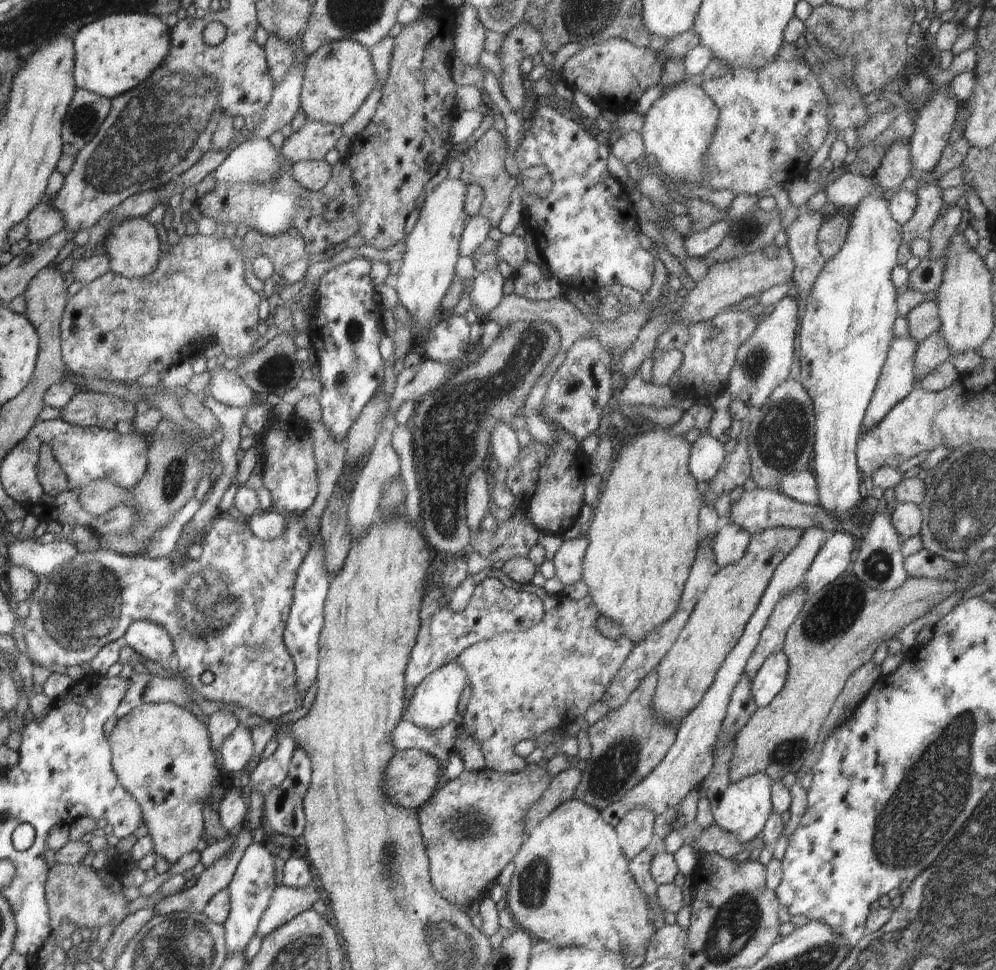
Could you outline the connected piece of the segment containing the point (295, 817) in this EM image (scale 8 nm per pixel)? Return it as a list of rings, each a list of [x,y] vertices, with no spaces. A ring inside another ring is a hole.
[[[298,746],[293,753],[288,775],[277,788],[272,788],[263,796],[264,820],[278,834],[291,839],[300,838],[305,830],[305,813],[303,810],[303,797],[308,791],[311,782],[311,759],[308,754]]]

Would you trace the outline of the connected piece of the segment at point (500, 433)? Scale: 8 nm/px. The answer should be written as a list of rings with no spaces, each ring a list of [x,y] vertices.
[[[497,423],[491,435],[491,447],[496,465],[512,471],[520,463],[521,448],[518,436],[506,423]]]

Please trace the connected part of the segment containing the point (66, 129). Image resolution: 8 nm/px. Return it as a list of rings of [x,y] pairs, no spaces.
[[[77,89],[61,127],[63,144],[70,144],[77,150],[89,144],[96,136],[111,108],[111,100]]]

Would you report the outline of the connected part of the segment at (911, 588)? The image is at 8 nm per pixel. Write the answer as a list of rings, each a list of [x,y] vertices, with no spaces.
[[[975,565],[957,566],[952,579],[928,579],[909,577],[904,585],[891,592],[870,589],[852,572],[840,576],[820,592],[809,595],[794,624],[787,631],[782,653],[788,662],[787,678],[780,693],[769,706],[757,708],[750,721],[737,733],[734,739],[734,756],[730,766],[730,781],[738,783],[757,773],[768,776],[771,781],[780,781],[781,776],[796,773],[815,748],[819,731],[827,720],[834,702],[842,693],[848,678],[867,664],[880,643],[896,636],[913,620],[925,616],[936,604],[953,591],[966,592],[972,582],[972,568]]]

